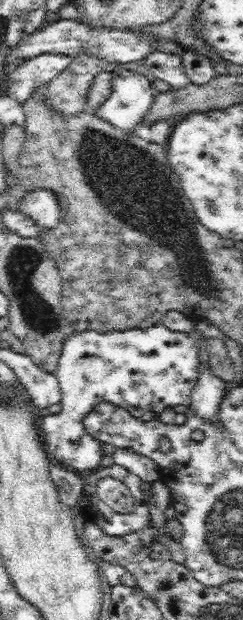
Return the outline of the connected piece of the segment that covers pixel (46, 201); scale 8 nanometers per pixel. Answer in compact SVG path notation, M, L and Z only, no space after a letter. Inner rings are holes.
M36 189L28 192L20 200L18 210L34 219L36 224L43 228L43 232L56 228L62 220L58 199L56 199L56 193L52 189Z

